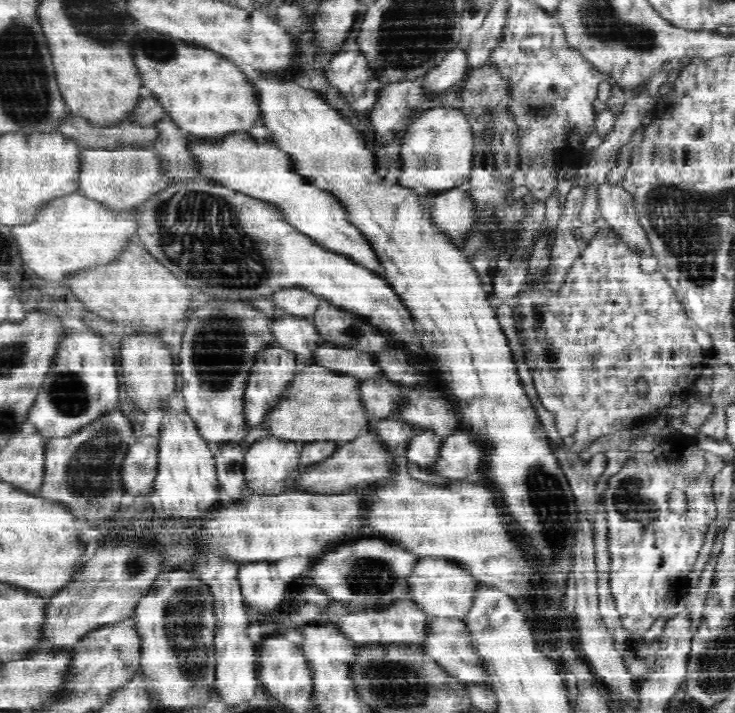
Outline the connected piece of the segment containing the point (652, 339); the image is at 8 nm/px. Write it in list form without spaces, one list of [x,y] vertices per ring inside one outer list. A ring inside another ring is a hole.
[[[612,229],[599,231],[592,237],[570,268],[562,290],[551,294],[545,288],[544,280],[539,284],[534,294],[519,296],[518,304],[524,314],[522,344],[526,344],[526,362],[534,372],[532,378],[538,398],[554,415],[560,430],[558,434],[572,452],[580,452],[588,442],[595,442],[602,434],[623,431],[622,426],[632,424],[636,418],[652,420],[674,396],[689,396],[704,364],[704,350],[696,342],[695,330],[690,324],[694,320],[688,316],[669,280],[658,270],[652,273],[642,271],[640,255],[630,251]],[[640,376],[644,376],[648,384],[648,398],[644,400],[634,386]],[[678,376],[688,376],[688,380],[678,382]]]

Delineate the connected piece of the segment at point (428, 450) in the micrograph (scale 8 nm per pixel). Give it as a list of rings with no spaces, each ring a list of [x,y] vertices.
[[[430,430],[418,433],[410,441],[406,454],[408,461],[414,462],[428,472],[437,472],[444,439],[444,435]]]

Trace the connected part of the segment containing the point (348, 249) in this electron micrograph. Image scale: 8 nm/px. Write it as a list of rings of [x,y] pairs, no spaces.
[[[234,133],[218,142],[192,142],[191,150],[200,158],[204,175],[210,180],[274,203],[285,214],[286,220],[300,232],[322,246],[375,270],[378,262],[370,243],[346,220],[346,212],[342,210],[340,201],[298,173],[290,155],[276,144],[258,141],[250,134]]]

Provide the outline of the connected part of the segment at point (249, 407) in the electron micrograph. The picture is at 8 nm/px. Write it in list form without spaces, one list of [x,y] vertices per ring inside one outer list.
[[[266,348],[258,354],[258,362],[254,364],[254,374],[250,374],[250,390],[246,390],[246,418],[250,427],[262,427],[270,418],[272,408],[276,409],[278,402],[284,398],[290,382],[296,378],[296,360],[294,354],[284,348]]]

